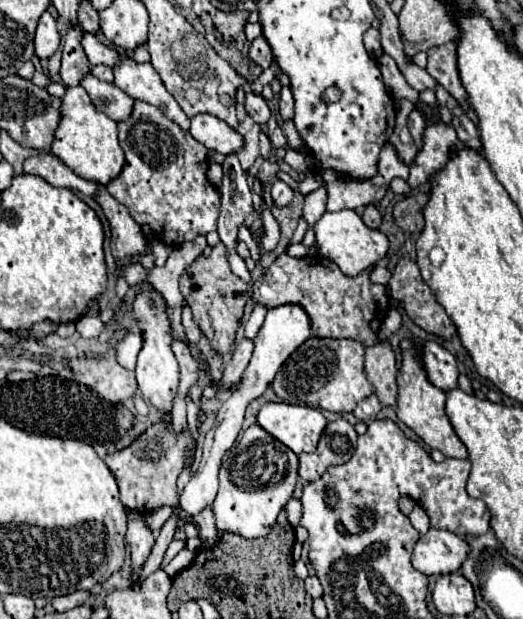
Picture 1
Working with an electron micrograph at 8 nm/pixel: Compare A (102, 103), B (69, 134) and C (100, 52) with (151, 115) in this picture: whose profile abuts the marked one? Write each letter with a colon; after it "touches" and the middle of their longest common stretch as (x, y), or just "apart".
A: touches (130, 112)
B: touches (121, 150)
C: apart

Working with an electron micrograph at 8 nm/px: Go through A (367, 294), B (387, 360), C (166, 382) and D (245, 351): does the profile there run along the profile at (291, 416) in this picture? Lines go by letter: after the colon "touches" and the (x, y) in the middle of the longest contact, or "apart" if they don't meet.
A: apart
B: apart
C: apart
D: apart

